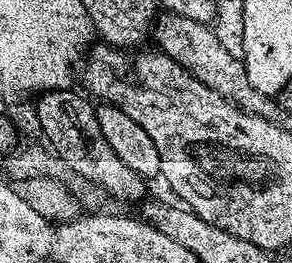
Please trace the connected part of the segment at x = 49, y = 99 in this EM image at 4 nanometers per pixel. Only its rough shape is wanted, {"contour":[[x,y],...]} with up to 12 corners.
{"contour":[[71,88],[39,94],[36,121],[72,173],[120,201],[145,178],[114,151],[96,105]]}

